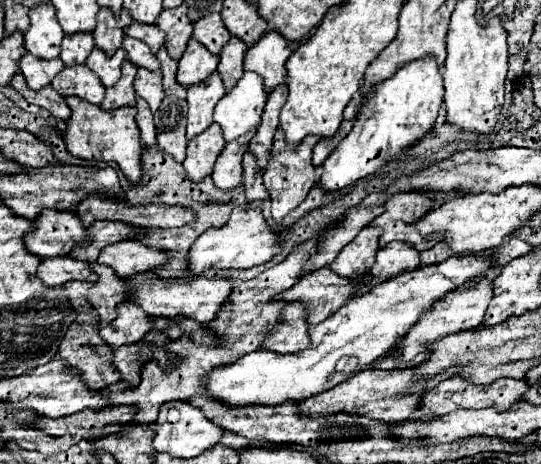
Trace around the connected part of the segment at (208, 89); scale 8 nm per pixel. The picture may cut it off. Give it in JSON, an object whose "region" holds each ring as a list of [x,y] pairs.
{"region":[[[217,72],[209,76],[205,84],[199,84],[197,88],[187,90],[187,104],[189,104],[187,138],[189,140],[193,140],[197,134],[201,134],[213,124],[213,108],[223,96],[225,96],[225,88]]]}

